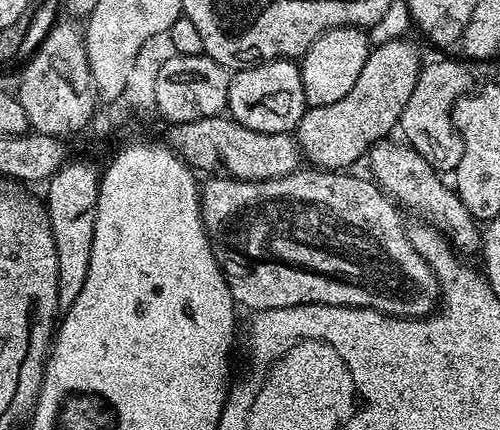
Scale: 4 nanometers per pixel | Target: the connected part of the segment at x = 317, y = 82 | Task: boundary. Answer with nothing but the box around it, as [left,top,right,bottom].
[299,26,370,107]

